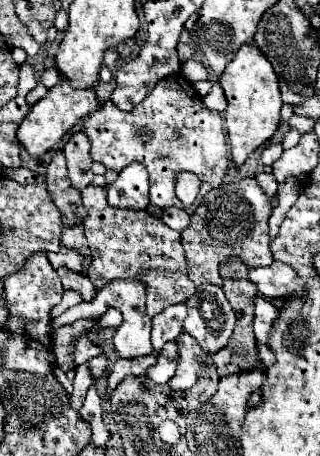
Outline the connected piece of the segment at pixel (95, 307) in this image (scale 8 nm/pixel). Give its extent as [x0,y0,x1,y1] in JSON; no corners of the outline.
[53,278,153,358]

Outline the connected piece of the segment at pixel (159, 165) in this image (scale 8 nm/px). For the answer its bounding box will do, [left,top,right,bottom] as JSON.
[83,74,229,214]

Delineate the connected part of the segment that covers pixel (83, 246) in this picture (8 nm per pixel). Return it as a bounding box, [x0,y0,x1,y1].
[61,226,91,256]

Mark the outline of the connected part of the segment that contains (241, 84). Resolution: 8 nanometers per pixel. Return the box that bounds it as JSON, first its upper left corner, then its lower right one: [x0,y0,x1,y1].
[219,44,283,168]

